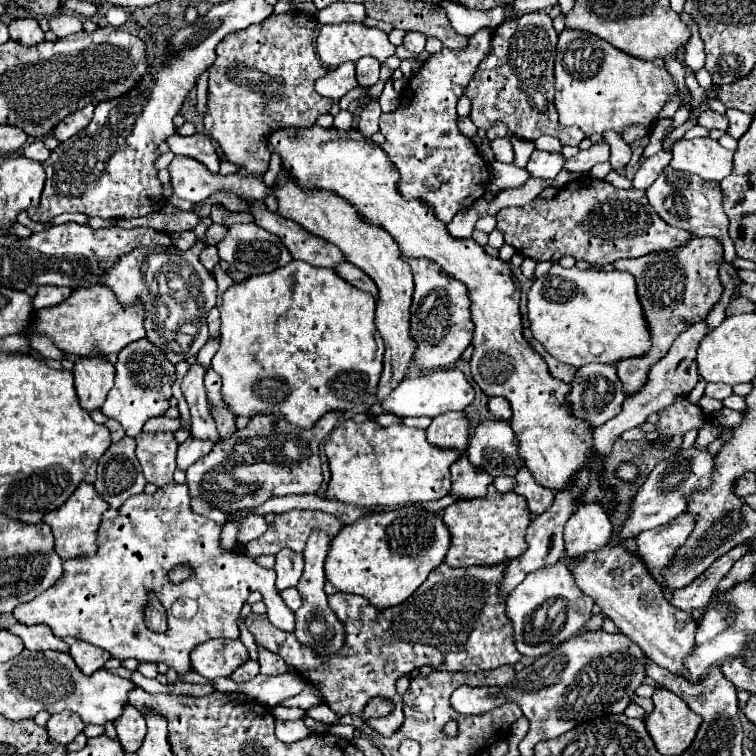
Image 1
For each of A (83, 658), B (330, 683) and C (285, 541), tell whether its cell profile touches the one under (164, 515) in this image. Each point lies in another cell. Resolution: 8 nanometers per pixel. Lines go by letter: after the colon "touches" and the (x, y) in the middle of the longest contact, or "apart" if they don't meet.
A: touches (91, 643)
B: touches (275, 627)
C: touches (247, 555)

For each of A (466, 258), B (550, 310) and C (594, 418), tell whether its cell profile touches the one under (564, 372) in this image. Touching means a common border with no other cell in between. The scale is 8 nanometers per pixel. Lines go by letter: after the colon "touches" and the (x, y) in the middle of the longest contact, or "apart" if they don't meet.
A: touches (547, 365)
B: touches (553, 355)
C: touches (574, 377)

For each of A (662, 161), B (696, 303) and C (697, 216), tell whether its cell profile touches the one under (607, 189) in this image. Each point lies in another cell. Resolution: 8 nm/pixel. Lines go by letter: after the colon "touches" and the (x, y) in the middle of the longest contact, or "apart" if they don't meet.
A: touches (639, 189)
B: touches (652, 252)
C: touches (664, 219)

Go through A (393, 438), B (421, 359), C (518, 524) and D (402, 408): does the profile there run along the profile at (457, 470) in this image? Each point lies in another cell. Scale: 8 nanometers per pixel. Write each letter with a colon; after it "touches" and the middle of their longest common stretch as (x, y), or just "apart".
A: touches (449, 475)
B: apart
C: touches (475, 497)
D: apart

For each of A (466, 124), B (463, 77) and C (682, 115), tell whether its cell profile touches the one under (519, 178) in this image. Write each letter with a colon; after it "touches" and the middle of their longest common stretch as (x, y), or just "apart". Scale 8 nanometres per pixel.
A: apart
B: touches (489, 173)
C: apart

